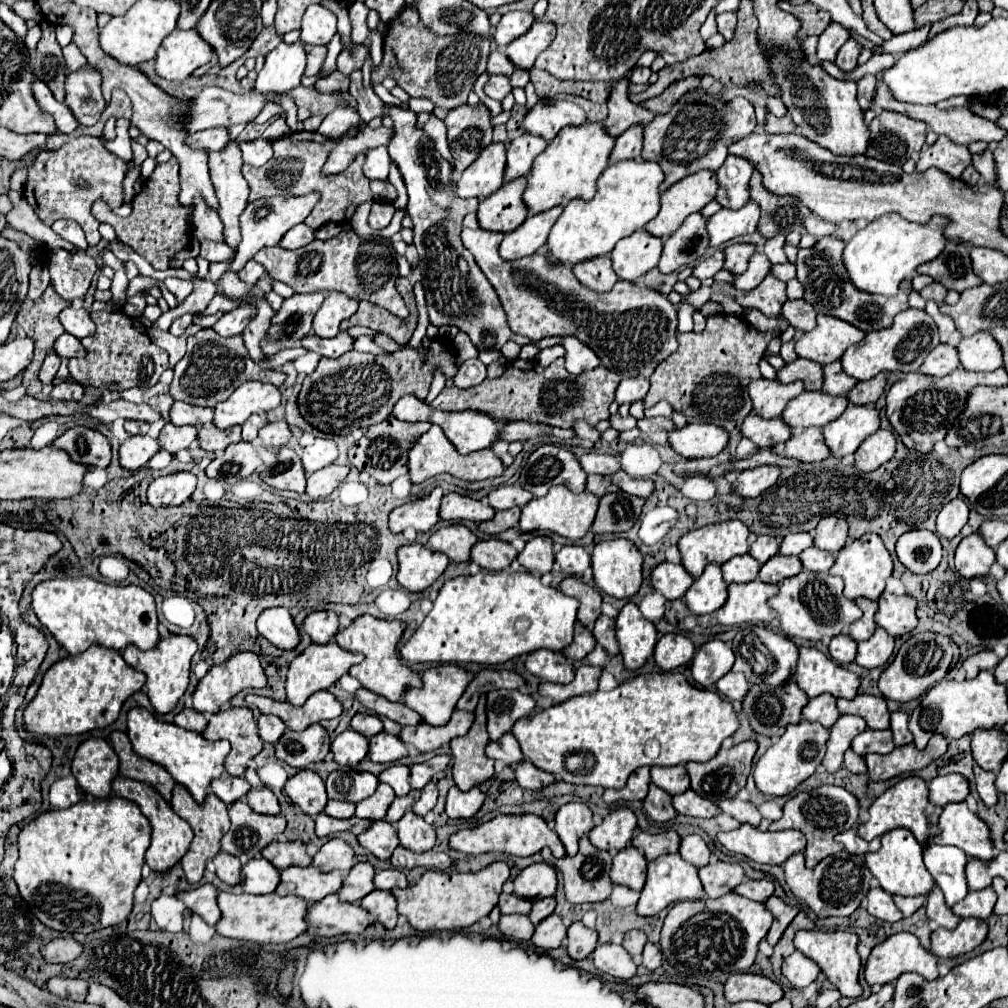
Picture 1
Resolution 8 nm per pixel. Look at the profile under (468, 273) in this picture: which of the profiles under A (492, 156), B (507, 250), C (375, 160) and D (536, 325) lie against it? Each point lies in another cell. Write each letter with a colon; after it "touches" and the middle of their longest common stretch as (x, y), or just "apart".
A: touches (461, 197)
B: apart
C: touches (388, 153)
D: touches (493, 288)

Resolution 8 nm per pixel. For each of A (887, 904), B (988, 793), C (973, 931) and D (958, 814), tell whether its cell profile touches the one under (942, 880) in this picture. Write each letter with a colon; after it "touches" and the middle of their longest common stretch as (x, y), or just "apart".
A: apart
B: apart
C: apart
D: touches (951, 845)

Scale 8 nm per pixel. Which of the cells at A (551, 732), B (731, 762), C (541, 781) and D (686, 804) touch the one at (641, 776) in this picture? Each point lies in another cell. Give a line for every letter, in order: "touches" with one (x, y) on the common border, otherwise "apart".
A: touches (628, 778)
B: apart
C: apart
D: apart

